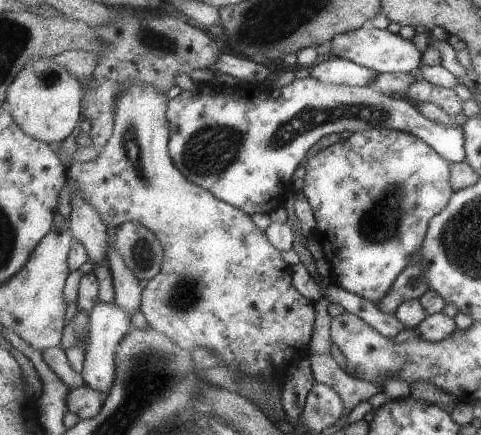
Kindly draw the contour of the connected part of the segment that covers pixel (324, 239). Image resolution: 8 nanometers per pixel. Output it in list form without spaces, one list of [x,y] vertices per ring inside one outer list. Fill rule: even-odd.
[[[372,128],[359,131],[346,139],[339,139],[332,144],[329,143],[326,148],[318,151],[308,159],[306,175],[301,189],[307,194],[307,198],[311,202],[311,206],[313,206],[318,226],[317,239],[322,243],[324,256],[332,264],[332,282],[339,284],[345,290],[353,292],[353,294],[360,294],[367,300],[373,300],[377,306],[392,291],[393,284],[408,267],[407,265],[413,260],[413,256],[417,252],[421,252],[425,237],[428,235],[429,224],[432,223],[433,218],[439,212],[443,212],[448,207],[449,201],[455,193],[452,185],[452,163],[445,160],[445,157],[441,156],[441,153],[436,148],[427,144],[421,137],[415,136],[413,133],[388,128]]]

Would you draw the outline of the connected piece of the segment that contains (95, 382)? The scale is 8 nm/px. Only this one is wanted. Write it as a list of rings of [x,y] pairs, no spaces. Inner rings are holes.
[[[100,302],[89,314],[91,342],[89,342],[89,350],[85,353],[82,373],[86,384],[99,390],[106,397],[115,384],[115,378],[117,378],[116,352],[119,344],[133,329],[131,314],[123,306],[119,306],[117,302],[111,302],[111,304]]]

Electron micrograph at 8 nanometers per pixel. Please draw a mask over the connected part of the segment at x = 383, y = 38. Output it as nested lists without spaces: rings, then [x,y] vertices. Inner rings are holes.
[[[363,26],[360,29],[337,35],[330,42],[331,50],[329,52],[332,56],[353,61],[355,64],[360,64],[365,68],[372,68],[380,73],[413,72],[423,62],[424,52],[421,52],[413,44],[413,40],[407,40],[407,38],[399,36],[398,33],[393,34],[393,32],[386,29],[368,29]]]

